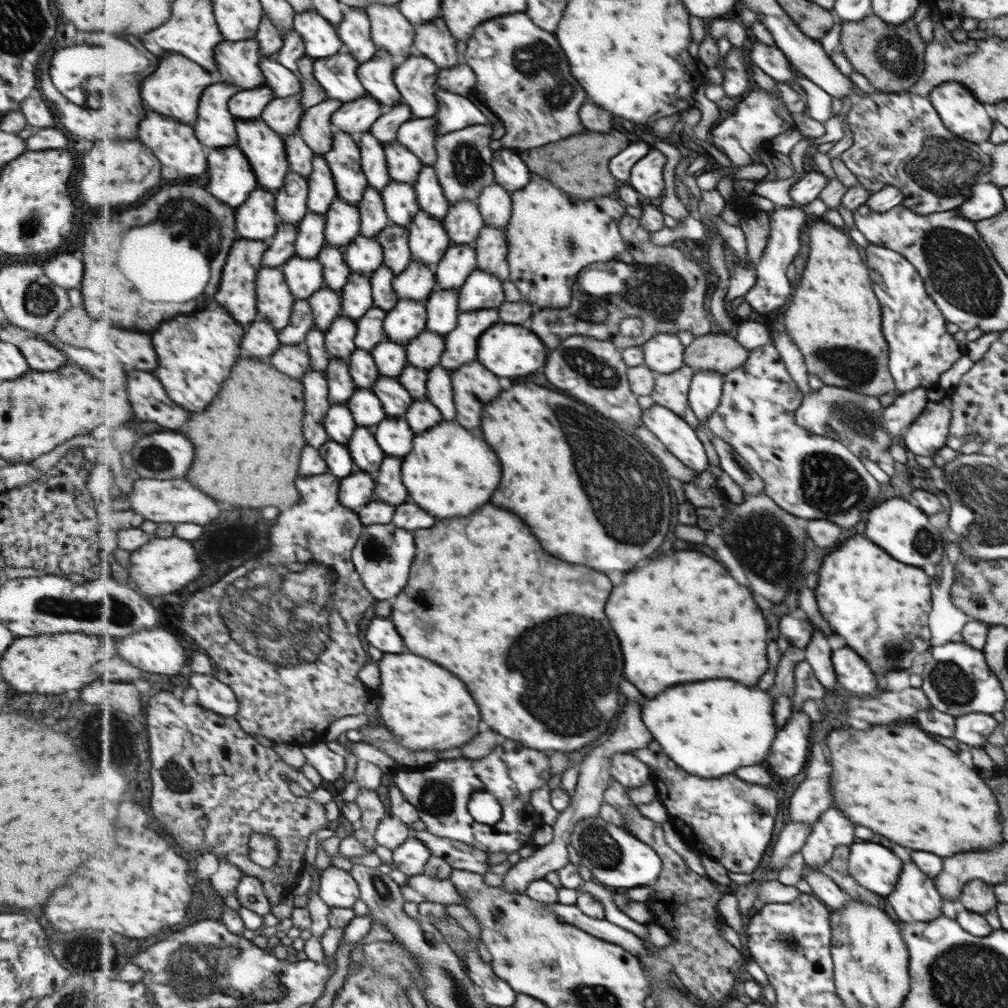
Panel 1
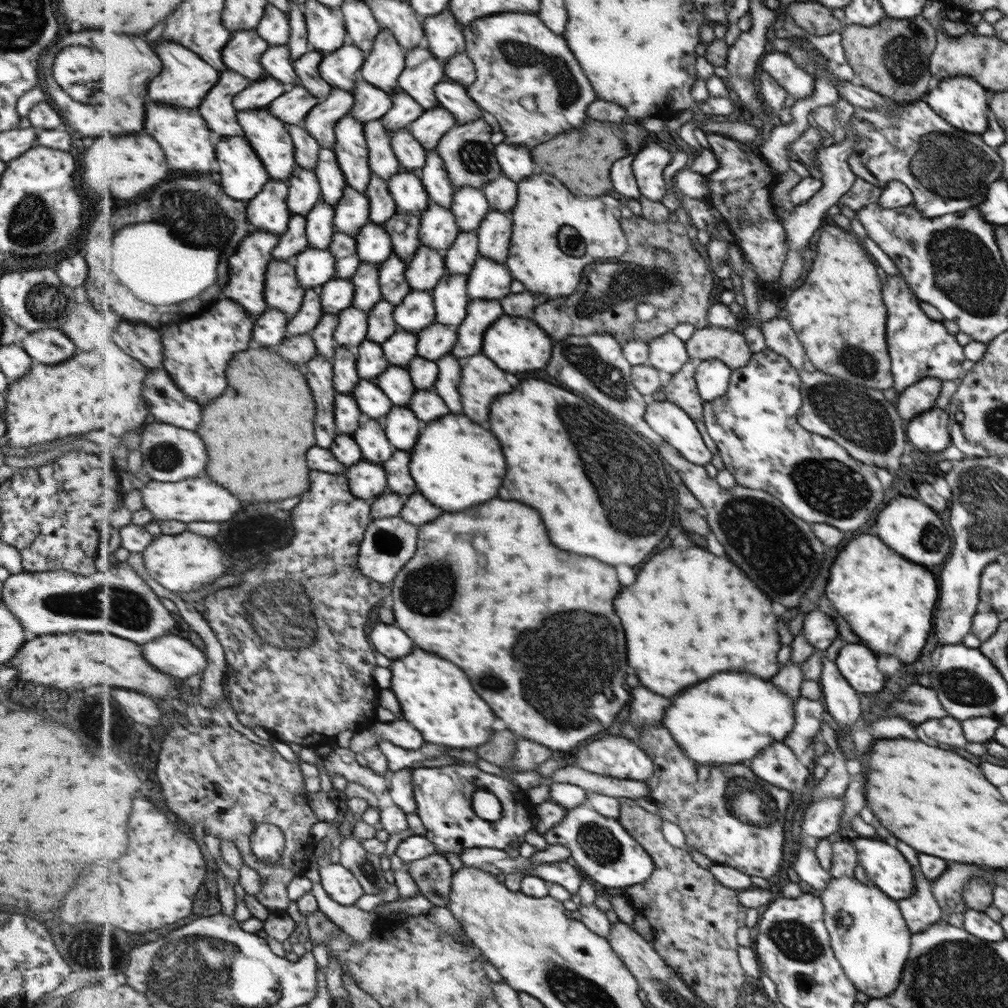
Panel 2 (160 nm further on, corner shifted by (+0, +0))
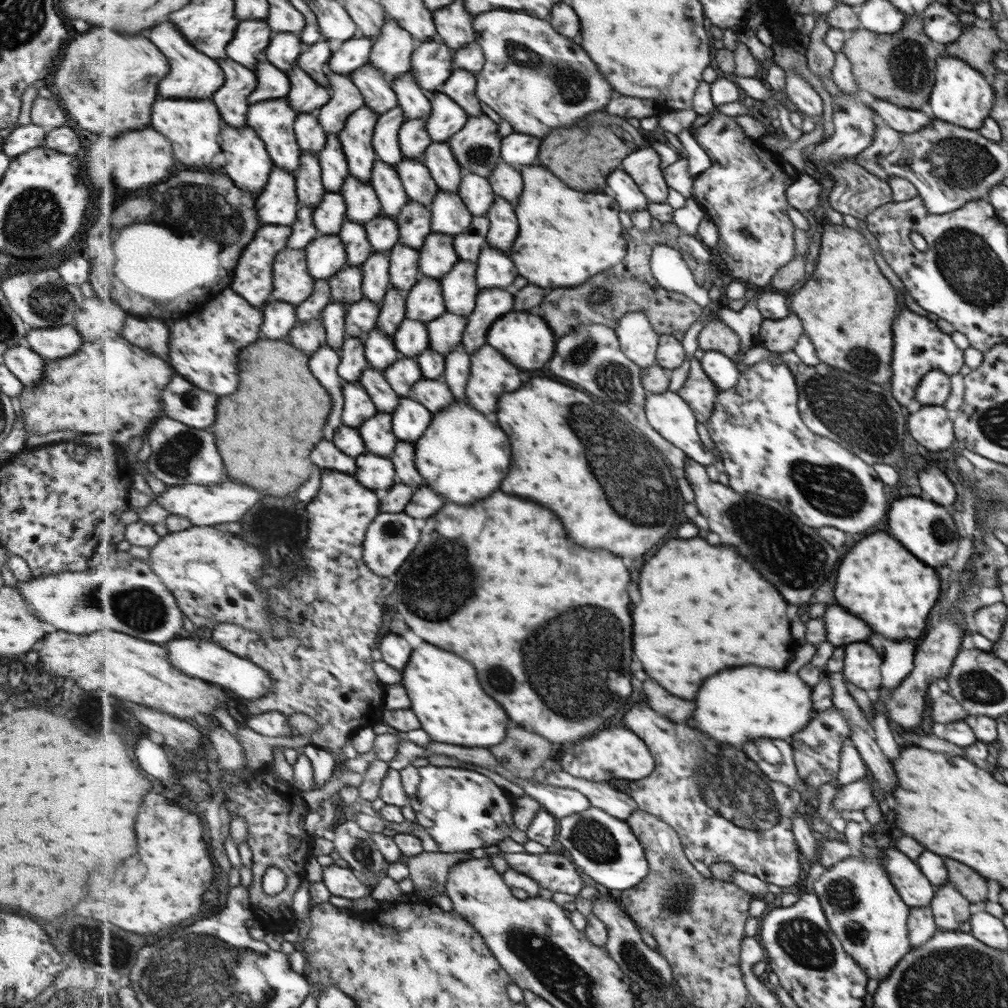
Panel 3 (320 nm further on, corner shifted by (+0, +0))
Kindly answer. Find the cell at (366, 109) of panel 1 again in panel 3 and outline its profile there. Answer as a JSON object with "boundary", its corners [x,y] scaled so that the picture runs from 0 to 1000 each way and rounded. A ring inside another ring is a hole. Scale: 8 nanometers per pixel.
{"boundary":[[[366,62],[347,73],[347,77],[362,97],[362,105],[374,113],[383,113],[396,105],[395,97],[388,81],[381,71]]]}

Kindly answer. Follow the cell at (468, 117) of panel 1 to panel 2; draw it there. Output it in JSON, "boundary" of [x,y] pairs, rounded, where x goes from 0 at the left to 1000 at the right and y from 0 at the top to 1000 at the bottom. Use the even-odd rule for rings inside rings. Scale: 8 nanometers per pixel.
{"boundary":[[[440,78],[434,83],[432,93],[437,104],[443,107],[453,117],[453,125],[461,125],[477,118],[478,107],[467,97],[461,85]]]}

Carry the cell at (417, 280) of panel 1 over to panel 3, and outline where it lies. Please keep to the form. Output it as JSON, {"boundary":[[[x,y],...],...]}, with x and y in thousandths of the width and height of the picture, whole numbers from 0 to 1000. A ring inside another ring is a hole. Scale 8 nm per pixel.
{"boundary":[[[429,231],[417,246],[418,274],[438,278],[456,257],[450,243],[450,234]]]}

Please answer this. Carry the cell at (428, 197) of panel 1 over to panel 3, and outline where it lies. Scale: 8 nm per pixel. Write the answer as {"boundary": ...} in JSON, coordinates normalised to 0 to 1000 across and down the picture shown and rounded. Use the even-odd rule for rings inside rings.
{"boundary":[[[443,140],[428,143],[420,161],[428,170],[438,189],[454,190],[458,182],[459,169]]]}

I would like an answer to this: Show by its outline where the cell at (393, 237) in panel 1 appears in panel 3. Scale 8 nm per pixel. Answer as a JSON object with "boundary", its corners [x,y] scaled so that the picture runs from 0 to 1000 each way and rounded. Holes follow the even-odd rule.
{"boundary":[[[406,199],[393,214],[398,240],[405,242],[408,246],[417,246],[422,242],[424,235],[429,232],[430,227],[429,208],[414,199]]]}

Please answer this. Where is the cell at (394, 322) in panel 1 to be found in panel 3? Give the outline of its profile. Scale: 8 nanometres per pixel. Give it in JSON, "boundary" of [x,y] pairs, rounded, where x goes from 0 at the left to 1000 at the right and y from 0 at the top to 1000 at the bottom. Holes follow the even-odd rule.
{"boundary":[[[418,274],[414,282],[405,290],[404,316],[418,316],[428,319],[444,310],[440,286],[436,277]]]}

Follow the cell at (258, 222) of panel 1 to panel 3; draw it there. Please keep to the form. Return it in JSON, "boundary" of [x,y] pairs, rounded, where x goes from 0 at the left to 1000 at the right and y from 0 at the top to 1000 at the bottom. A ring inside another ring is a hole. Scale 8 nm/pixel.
{"boundary":[[[273,166],[266,184],[255,194],[254,207],[261,223],[291,224],[298,210],[294,175]]]}

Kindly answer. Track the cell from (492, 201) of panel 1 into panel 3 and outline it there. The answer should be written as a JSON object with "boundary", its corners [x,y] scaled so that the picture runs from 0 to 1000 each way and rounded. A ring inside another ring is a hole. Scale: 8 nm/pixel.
{"boundary":[[[499,158],[495,159],[485,179],[493,194],[505,197],[505,200],[512,204],[515,202],[520,191],[520,176],[517,168]]]}

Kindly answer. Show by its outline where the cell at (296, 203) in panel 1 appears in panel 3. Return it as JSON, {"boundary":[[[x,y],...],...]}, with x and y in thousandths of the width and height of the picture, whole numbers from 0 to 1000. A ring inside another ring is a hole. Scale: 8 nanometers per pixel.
{"boundary":[[[302,151],[298,161],[298,167],[290,171],[294,175],[298,204],[314,205],[324,191],[319,180],[318,161],[315,154],[309,151]]]}

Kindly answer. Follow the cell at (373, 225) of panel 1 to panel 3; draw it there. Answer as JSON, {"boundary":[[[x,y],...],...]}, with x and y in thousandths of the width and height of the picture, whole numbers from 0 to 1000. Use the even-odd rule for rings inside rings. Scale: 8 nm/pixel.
{"boundary":[[[374,159],[367,179],[379,202],[379,212],[393,215],[407,199],[397,171],[392,164]]]}

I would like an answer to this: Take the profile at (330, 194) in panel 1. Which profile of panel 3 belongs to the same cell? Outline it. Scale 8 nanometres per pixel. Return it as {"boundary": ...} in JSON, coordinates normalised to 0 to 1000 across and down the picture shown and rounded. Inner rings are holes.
{"boundary":[[[337,132],[325,134],[324,143],[315,153],[319,165],[319,180],[325,189],[338,191],[340,184],[347,174],[344,155],[340,151]]]}

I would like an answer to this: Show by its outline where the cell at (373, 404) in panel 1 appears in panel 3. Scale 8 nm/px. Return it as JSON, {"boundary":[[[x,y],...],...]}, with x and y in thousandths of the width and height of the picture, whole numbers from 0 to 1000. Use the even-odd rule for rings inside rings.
{"boundary":[[[367,364],[362,367],[356,381],[364,386],[378,409],[390,410],[398,399],[399,395],[390,387],[380,368],[375,365]]]}

